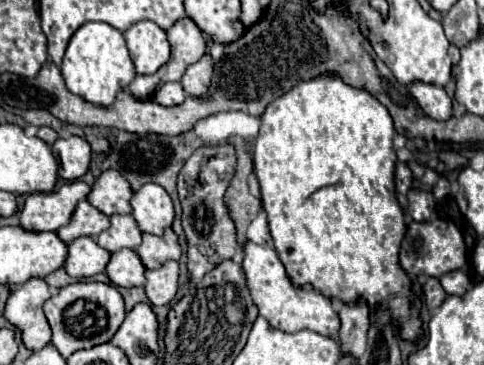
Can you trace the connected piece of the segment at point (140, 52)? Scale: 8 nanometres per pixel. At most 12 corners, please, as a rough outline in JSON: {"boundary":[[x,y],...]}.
{"boundary":[[136,22],[124,40],[138,74],[154,74],[170,58],[166,32]]}

